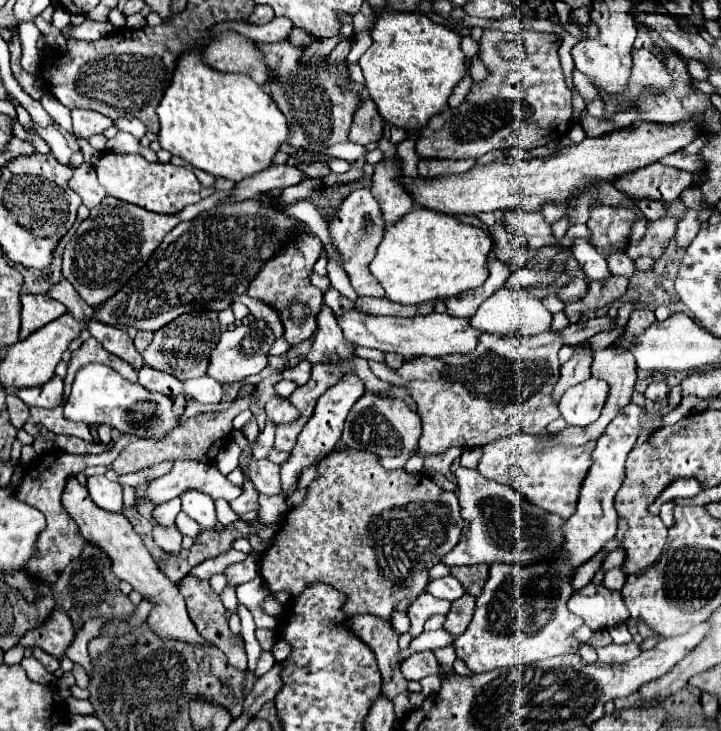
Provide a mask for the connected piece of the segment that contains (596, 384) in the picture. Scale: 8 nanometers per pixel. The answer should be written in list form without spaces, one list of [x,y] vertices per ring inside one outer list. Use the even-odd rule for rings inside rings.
[[[588,378],[572,388],[568,388],[560,402],[558,410],[568,426],[588,426],[598,420],[600,410],[608,398],[608,382],[600,378]]]

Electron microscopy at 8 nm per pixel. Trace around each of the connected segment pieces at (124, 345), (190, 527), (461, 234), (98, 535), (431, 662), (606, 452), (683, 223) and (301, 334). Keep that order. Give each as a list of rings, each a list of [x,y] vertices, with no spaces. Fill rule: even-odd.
[[[90,320],[88,322],[88,332],[110,352],[110,354],[116,354],[118,358],[126,360],[134,370],[140,370],[142,368],[142,356],[140,352],[134,348],[132,344],[132,338],[118,330],[118,328],[112,328],[112,326],[106,326],[102,322],[96,322],[96,320]]]
[[[180,512],[180,514],[176,516],[176,526],[178,526],[178,530],[180,530],[184,536],[192,536],[192,538],[198,536],[198,526],[196,526],[196,522],[190,520],[188,514],[184,514],[184,512]]]
[[[418,208],[408,212],[400,222],[388,224],[384,240],[378,246],[378,254],[370,264],[372,274],[386,290],[386,298],[398,304],[420,304],[436,298],[452,298],[466,290],[482,286],[488,276],[488,254],[492,250],[492,238],[486,230],[460,222],[456,216],[446,216],[434,210]]]
[[[70,478],[70,482],[66,484],[62,504],[68,510],[68,514],[74,518],[74,522],[78,524],[80,534],[98,546],[102,544],[106,554],[112,558],[114,574],[118,574],[120,580],[126,580],[136,592],[140,592],[144,600],[154,604],[154,608],[148,616],[148,628],[152,632],[156,632],[162,640],[170,638],[170,640],[186,642],[192,646],[208,644],[208,640],[204,636],[200,636],[198,630],[194,628],[194,622],[188,616],[186,602],[184,602],[178,586],[158,570],[158,566],[156,566],[154,558],[148,554],[142,538],[134,532],[132,524],[128,522],[128,518],[124,514],[106,514],[106,510],[98,510],[98,506],[94,506],[94,502],[90,502],[86,488],[82,484],[78,484],[76,478]]]
[[[432,650],[416,652],[402,662],[402,674],[406,680],[422,680],[430,674],[440,674],[440,664]]]
[[[636,404],[624,406],[618,416],[608,424],[604,434],[596,442],[592,454],[594,464],[582,484],[578,510],[566,520],[564,536],[566,542],[556,558],[550,562],[540,562],[534,566],[514,566],[514,564],[494,564],[490,566],[490,578],[476,598],[476,610],[466,632],[454,642],[456,658],[466,662],[472,672],[490,672],[496,668],[530,664],[536,660],[560,656],[566,652],[576,652],[580,646],[572,640],[572,632],[582,626],[582,620],[568,612],[566,602],[572,596],[572,570],[600,552],[600,548],[616,536],[618,514],[614,510],[614,496],[626,476],[626,456],[638,440],[638,422],[642,418],[642,408]],[[512,574],[520,574],[518,582]]]
[[[688,210],[684,214],[684,218],[678,222],[678,230],[676,230],[676,246],[678,248],[688,248],[692,238],[698,234],[698,230],[700,230],[698,216],[700,216],[698,210]]]
[[[310,232],[300,234],[294,242],[286,244],[286,248],[258,272],[258,276],[250,282],[250,288],[246,292],[248,296],[262,300],[276,310],[276,314],[280,316],[280,322],[284,326],[284,338],[290,346],[310,338],[310,334],[314,334],[314,330],[316,330],[316,316],[322,310],[322,292],[310,284],[310,276],[312,276],[312,266],[320,258],[320,252],[322,252],[322,242],[314,234],[310,234]],[[294,300],[300,300],[302,304],[306,304],[310,308],[310,316],[302,326],[292,324],[292,320],[284,310],[286,304],[294,302]]]

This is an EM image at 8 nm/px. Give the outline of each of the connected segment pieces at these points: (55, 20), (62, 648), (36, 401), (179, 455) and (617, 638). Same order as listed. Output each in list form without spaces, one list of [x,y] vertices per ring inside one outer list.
[[[56,8],[54,16],[52,16],[52,26],[56,26],[58,30],[66,28],[70,24],[70,12],[64,10],[64,8]]]
[[[54,610],[50,614],[50,618],[44,622],[44,626],[26,634],[20,644],[26,648],[38,646],[44,652],[52,654],[54,658],[62,660],[66,656],[66,650],[72,644],[72,640],[74,640],[74,624],[72,624],[70,616],[62,610]]]
[[[54,376],[50,382],[42,386],[32,386],[32,388],[18,388],[14,392],[20,400],[24,400],[28,406],[38,406],[38,408],[56,408],[62,404],[62,378]]]
[[[254,388],[248,396],[238,398],[230,408],[226,410],[210,410],[210,412],[200,412],[192,418],[188,418],[180,428],[172,430],[166,438],[158,442],[150,440],[138,440],[126,444],[126,448],[118,454],[118,458],[112,462],[112,470],[116,474],[130,474],[130,472],[140,472],[144,468],[150,468],[154,464],[160,464],[164,460],[196,460],[196,462],[212,462],[220,448],[228,442],[228,436],[232,434],[232,420],[242,412],[248,410],[256,402],[256,390]]]
[[[618,624],[618,626],[612,626],[610,628],[610,636],[616,644],[626,644],[626,642],[632,642],[632,634],[628,632],[628,628],[624,624]]]

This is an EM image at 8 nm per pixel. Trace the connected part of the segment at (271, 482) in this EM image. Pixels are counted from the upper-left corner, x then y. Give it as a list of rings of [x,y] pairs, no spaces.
[[[250,460],[248,472],[246,472],[254,484],[254,488],[260,494],[280,494],[280,466],[270,460]]]

